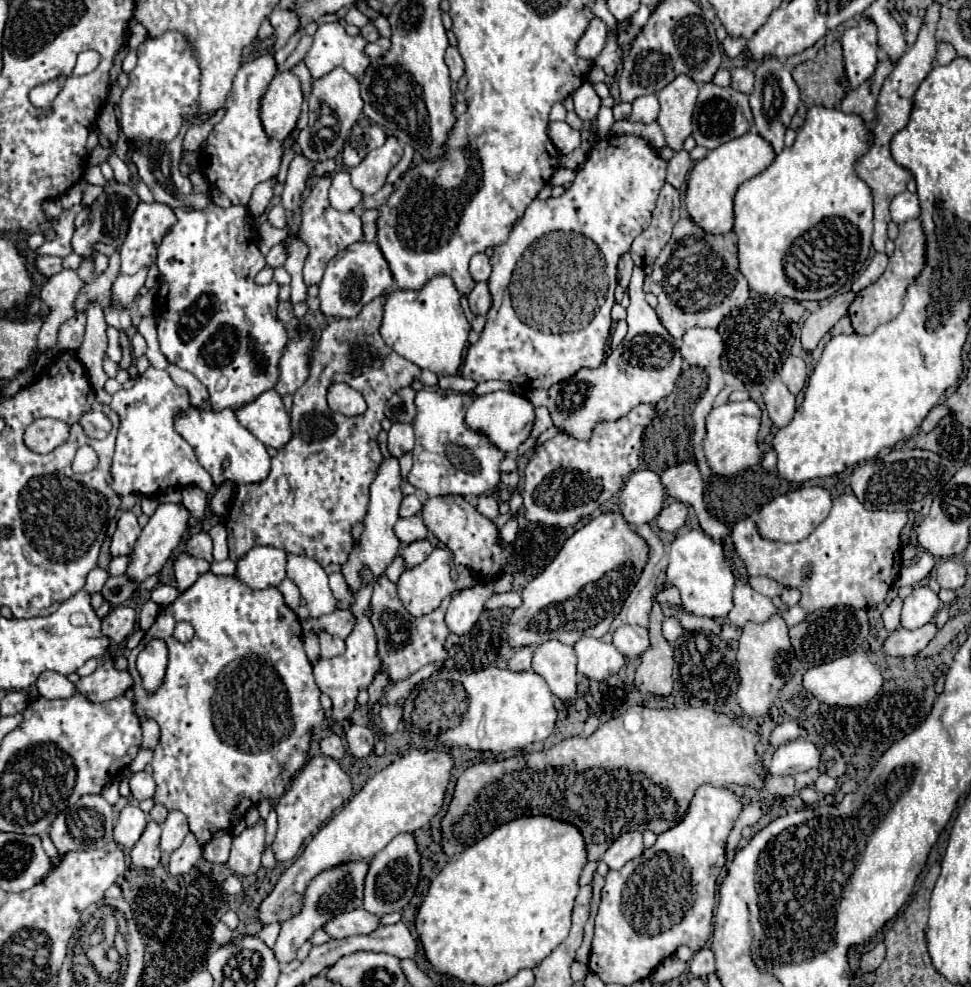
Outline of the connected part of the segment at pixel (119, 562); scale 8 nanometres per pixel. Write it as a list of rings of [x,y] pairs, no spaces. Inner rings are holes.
[[[114,557],[114,559],[110,561],[108,575],[110,575],[110,577],[124,575],[124,573],[126,573],[126,567],[128,567],[128,561],[130,561],[130,557]]]

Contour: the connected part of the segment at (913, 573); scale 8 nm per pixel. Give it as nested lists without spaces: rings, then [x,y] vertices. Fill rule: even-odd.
[[[920,549],[920,551],[916,553],[912,565],[902,567],[896,585],[898,585],[898,587],[902,587],[902,585],[914,587],[914,585],[918,585],[922,579],[926,579],[926,577],[930,575],[932,567],[934,567],[934,557],[932,557],[928,551]]]

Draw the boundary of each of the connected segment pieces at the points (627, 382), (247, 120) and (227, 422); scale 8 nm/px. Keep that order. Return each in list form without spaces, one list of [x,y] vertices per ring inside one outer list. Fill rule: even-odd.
[[[634,267],[628,285],[630,305],[628,305],[628,333],[622,343],[610,351],[606,361],[596,369],[580,369],[566,381],[560,381],[548,389],[530,391],[528,399],[532,405],[544,405],[560,433],[588,441],[592,429],[600,421],[616,421],[632,411],[640,403],[656,405],[660,399],[672,393],[682,367],[682,355],[678,343],[658,321],[656,311],[646,303],[642,291],[644,269]]]
[[[264,53],[250,63],[242,63],[226,99],[226,115],[212,129],[204,149],[200,151],[200,167],[204,177],[208,179],[210,187],[218,187],[232,201],[232,205],[248,205],[252,189],[260,181],[278,175],[280,169],[282,143],[268,137],[260,121],[260,99],[274,75],[274,53]]]
[[[190,405],[184,413],[176,415],[176,431],[192,445],[200,465],[212,475],[216,485],[226,479],[234,483],[256,483],[266,479],[270,473],[270,457],[266,453],[266,445],[236,421],[232,409],[204,411]],[[226,457],[230,459],[230,465],[222,467]]]

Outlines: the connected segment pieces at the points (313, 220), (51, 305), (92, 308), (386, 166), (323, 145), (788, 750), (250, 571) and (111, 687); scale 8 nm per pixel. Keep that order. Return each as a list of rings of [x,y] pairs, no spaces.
[[[318,177],[314,181],[312,191],[310,191],[308,199],[302,205],[300,229],[294,235],[290,235],[290,237],[286,237],[282,241],[284,247],[288,247],[292,239],[298,239],[298,241],[302,241],[302,243],[308,245],[308,257],[306,257],[306,263],[304,263],[304,283],[306,285],[318,285],[322,281],[322,275],[324,275],[324,269],[326,269],[328,261],[338,251],[342,251],[348,245],[358,243],[358,241],[364,239],[360,217],[356,213],[352,213],[352,211],[342,213],[342,211],[332,209],[330,203],[328,203],[328,189],[330,189],[330,177]]]
[[[64,269],[62,273],[52,275],[42,285],[40,297],[42,297],[44,305],[48,307],[48,315],[38,333],[38,349],[40,351],[52,349],[56,345],[60,325],[76,315],[74,301],[82,287],[84,287],[84,283],[72,269]]]
[[[88,301],[84,307],[86,313],[86,339],[76,353],[80,363],[86,367],[90,383],[96,391],[100,391],[106,383],[106,373],[102,369],[102,361],[106,357],[106,347],[108,347],[108,337],[106,337],[106,321],[100,303]]]
[[[386,137],[386,143],[370,151],[360,165],[350,169],[352,185],[364,195],[374,195],[386,181],[388,171],[400,161],[402,143],[396,137]]]
[[[332,69],[332,73],[326,73],[324,77],[320,77],[320,81],[312,81],[312,93],[308,97],[308,105],[310,105],[310,121],[308,127],[300,131],[298,145],[302,155],[306,155],[314,163],[320,163],[328,157],[336,157],[342,151],[348,131],[362,113],[364,103],[360,97],[358,81],[346,69]]]
[[[796,739],[786,745],[780,745],[774,751],[774,755],[768,763],[768,775],[794,777],[798,773],[818,767],[818,763],[820,763],[820,749],[810,741]]]
[[[276,547],[250,549],[236,561],[236,579],[252,589],[278,587],[286,577],[286,553]]]
[[[108,657],[100,661],[98,669],[92,675],[80,677],[74,685],[76,691],[88,701],[100,703],[124,695],[124,691],[132,687],[132,677],[126,671],[116,671],[112,657]]]

